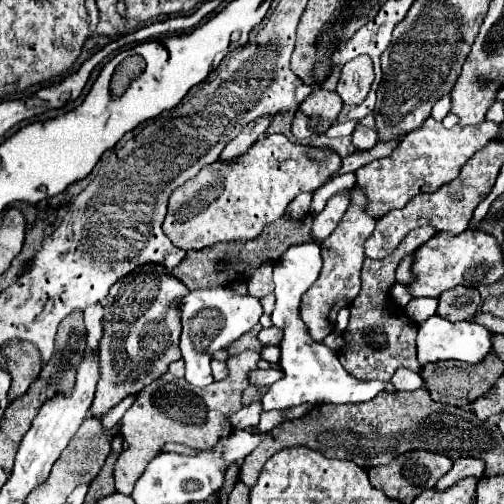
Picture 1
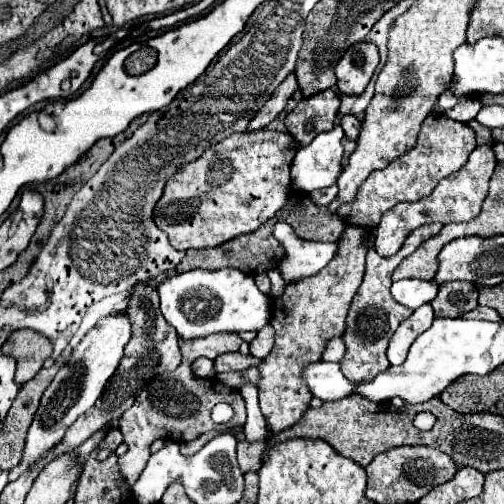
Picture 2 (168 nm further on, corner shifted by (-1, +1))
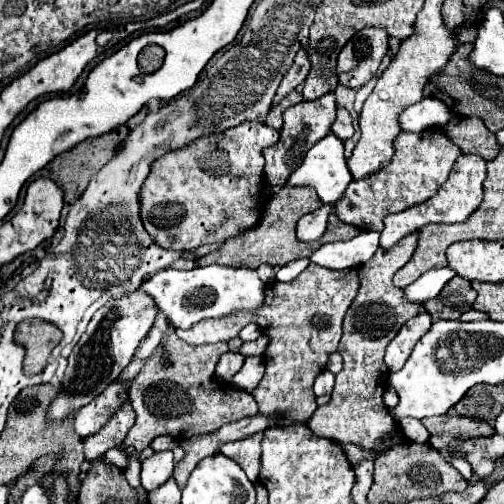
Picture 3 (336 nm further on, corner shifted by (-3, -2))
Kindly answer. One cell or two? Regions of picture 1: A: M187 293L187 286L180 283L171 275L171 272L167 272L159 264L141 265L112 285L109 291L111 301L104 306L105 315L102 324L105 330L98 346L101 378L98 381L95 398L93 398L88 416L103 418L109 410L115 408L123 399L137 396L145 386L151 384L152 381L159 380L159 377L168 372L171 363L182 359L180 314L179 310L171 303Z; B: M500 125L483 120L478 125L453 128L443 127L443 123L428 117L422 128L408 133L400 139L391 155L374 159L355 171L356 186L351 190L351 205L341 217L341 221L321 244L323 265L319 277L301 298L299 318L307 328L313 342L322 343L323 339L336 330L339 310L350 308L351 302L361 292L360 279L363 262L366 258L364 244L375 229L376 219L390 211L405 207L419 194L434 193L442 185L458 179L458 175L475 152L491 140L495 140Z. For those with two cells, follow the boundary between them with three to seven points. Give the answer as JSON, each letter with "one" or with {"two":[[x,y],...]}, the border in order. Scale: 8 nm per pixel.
{"A":"one","B":{"two":[[356,186],[362,190],[366,199],[365,211],[375,219]]}}

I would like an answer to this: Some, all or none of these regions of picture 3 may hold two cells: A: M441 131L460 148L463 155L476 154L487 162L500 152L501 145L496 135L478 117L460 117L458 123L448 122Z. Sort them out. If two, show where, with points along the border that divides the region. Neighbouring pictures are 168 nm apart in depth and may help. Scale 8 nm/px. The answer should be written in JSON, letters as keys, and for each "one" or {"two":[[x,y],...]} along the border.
{"A":"one"}

